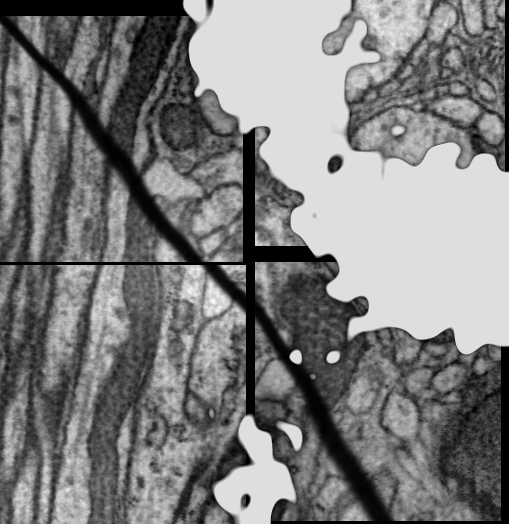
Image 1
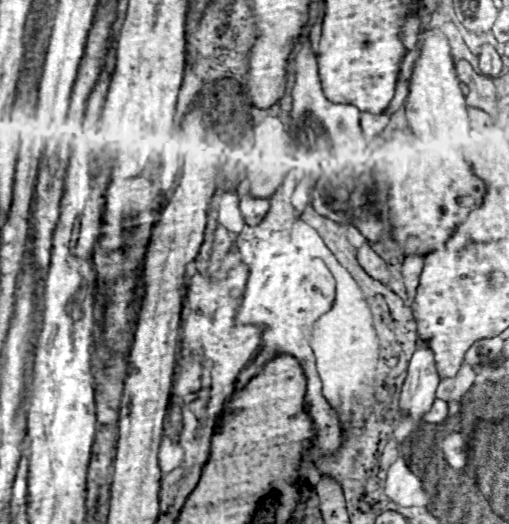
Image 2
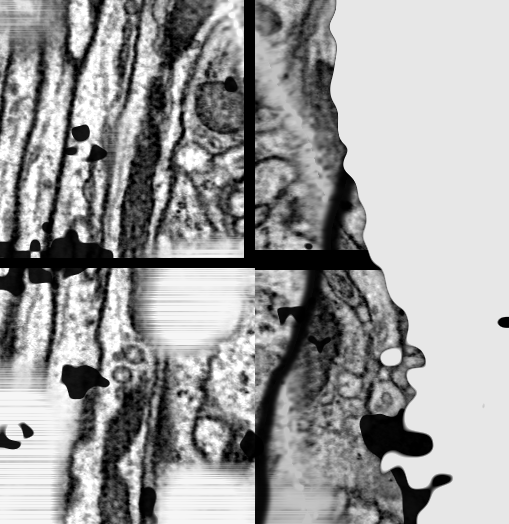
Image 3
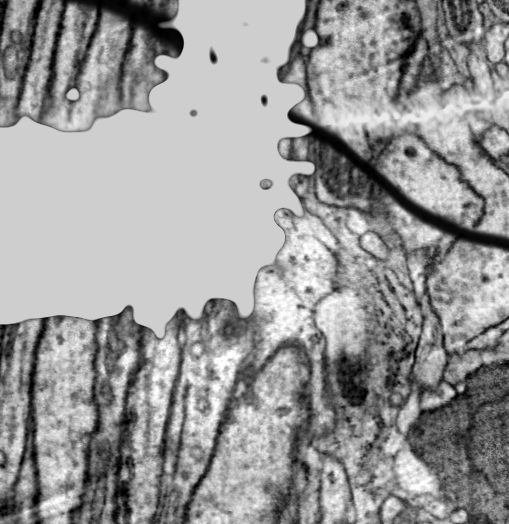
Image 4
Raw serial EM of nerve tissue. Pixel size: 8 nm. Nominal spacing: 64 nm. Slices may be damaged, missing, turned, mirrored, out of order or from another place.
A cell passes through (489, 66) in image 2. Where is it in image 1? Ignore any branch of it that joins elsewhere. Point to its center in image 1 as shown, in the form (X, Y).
(471, 0)

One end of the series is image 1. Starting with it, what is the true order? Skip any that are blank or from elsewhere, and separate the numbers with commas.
1, 3, 4, 2

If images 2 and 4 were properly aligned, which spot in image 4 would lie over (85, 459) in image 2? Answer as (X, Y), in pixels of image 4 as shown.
(87, 451)

